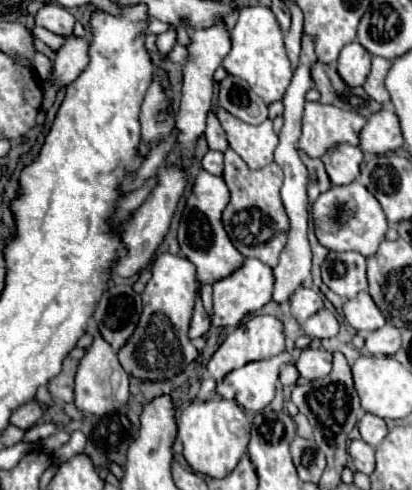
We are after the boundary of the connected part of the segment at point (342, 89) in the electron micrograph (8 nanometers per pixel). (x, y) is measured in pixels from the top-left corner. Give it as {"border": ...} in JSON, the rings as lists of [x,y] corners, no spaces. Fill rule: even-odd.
{"border":[[[317,60],[311,66],[311,78],[313,78],[315,88],[321,94],[319,98],[321,104],[333,104],[343,110],[359,112],[365,118],[369,118],[373,112],[381,108],[381,104],[371,100],[363,88],[347,86],[333,64],[325,64]]]}

